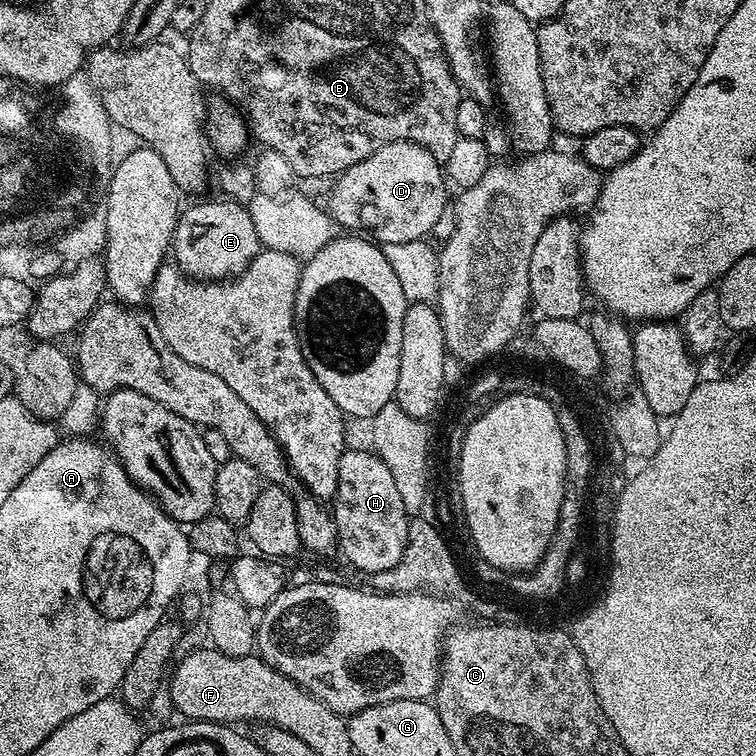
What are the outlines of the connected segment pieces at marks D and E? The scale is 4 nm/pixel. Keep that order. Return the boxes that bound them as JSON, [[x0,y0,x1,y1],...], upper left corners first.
[[326,140,448,245],[170,198,262,282]]

